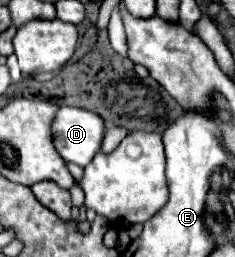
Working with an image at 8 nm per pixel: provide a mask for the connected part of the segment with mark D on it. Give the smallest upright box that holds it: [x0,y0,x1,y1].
[52,106,106,166]

